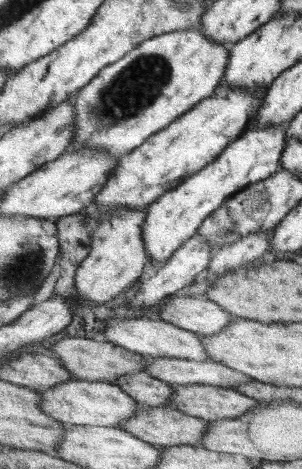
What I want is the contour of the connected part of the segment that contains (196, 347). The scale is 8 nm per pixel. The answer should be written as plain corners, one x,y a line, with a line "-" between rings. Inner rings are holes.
139,318
119,321
106,320
108,324
104,329
105,340
128,350
143,354
146,357
156,356
163,358
190,359
195,361
210,360
210,353
202,340
202,334
196,334
185,328
165,321
151,321
151,319

